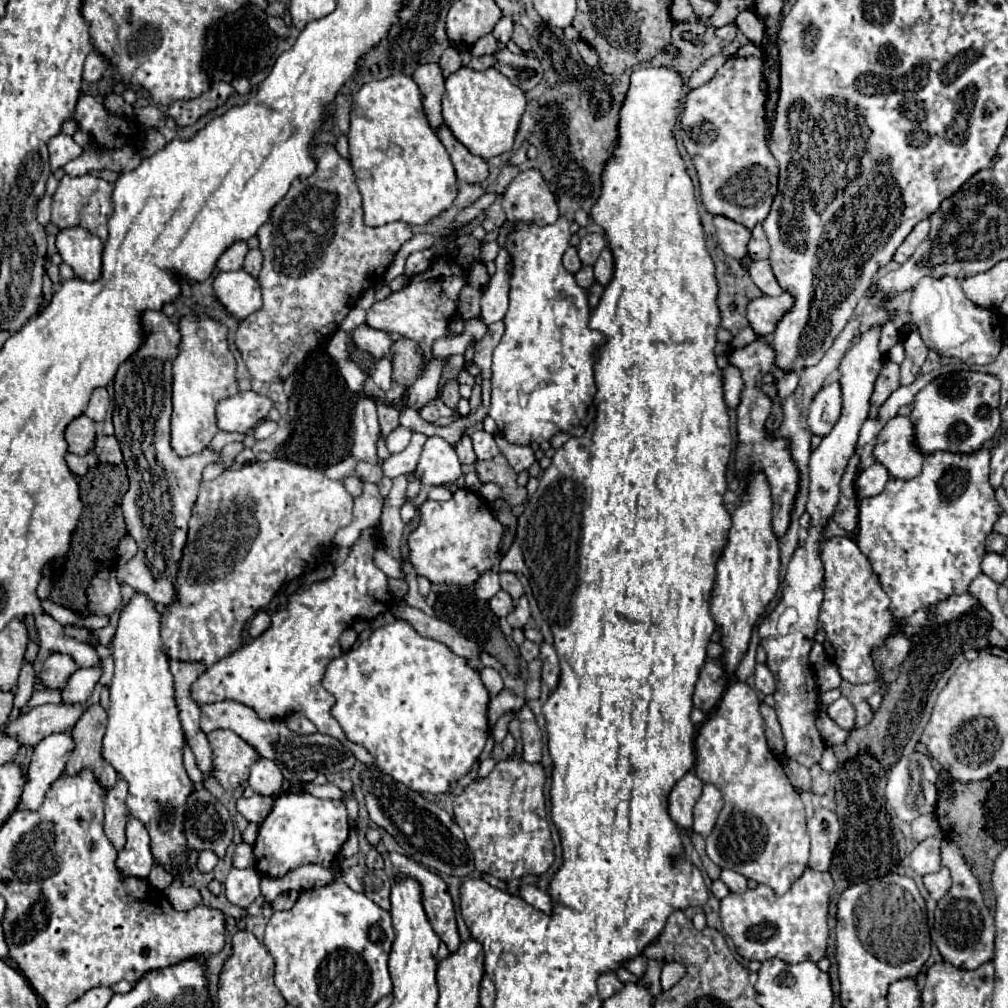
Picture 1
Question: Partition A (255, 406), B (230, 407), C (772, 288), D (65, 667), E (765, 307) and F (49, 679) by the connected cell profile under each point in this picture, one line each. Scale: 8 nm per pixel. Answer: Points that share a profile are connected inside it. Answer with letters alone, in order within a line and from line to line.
A B
C
D F
E

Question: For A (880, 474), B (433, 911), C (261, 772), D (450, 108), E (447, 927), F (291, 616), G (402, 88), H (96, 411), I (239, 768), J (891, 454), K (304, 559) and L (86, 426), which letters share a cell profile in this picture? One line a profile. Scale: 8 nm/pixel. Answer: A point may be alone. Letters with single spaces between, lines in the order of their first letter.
A
B E
C
D
F
G
H
I
J
K
L

